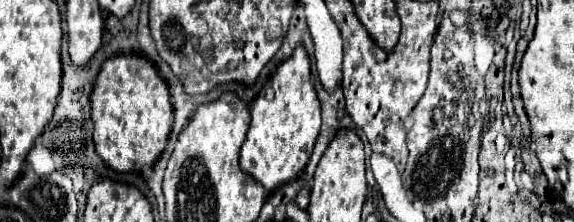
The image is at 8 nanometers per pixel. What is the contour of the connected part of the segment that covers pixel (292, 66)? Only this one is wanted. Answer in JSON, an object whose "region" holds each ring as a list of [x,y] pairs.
{"region":[[[295,47],[293,55],[279,65],[251,105],[251,127],[241,147],[241,169],[263,185],[265,191],[297,179],[311,157],[319,125],[321,107],[311,81],[309,55],[303,47]]]}

